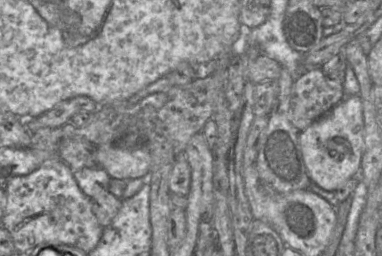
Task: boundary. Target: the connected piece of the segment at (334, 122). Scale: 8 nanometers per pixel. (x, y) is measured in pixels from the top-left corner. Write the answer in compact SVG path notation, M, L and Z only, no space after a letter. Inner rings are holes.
M345 96L332 110L299 133L299 143L309 176L320 188L334 192L347 180L357 177L364 152L364 118L360 96Z

